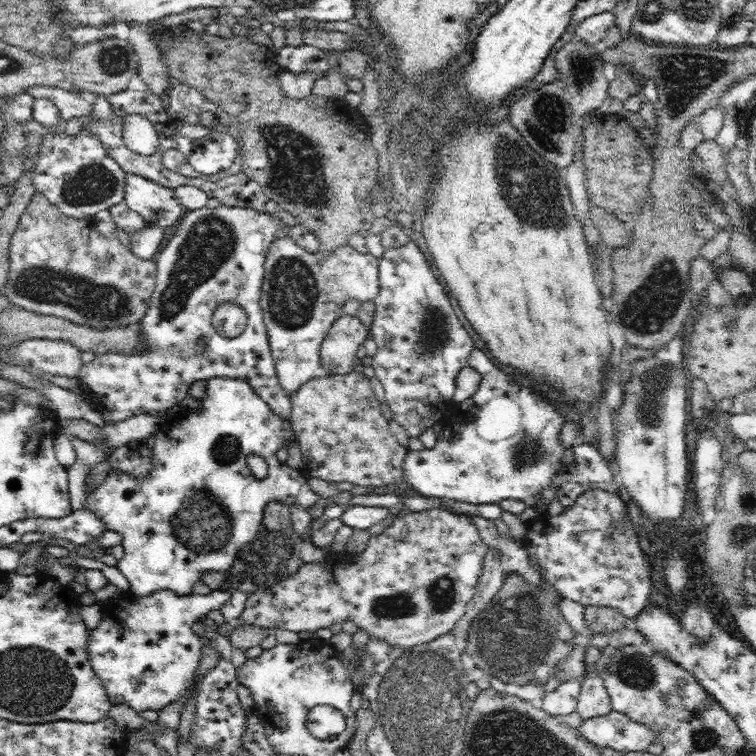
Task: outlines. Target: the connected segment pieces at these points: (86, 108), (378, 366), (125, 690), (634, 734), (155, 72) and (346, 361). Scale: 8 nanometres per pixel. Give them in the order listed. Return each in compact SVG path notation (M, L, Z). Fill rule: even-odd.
M30 86L26 93L30 93L34 100L48 98L60 109L62 117L52 130L54 134L65 133L67 120L73 116L81 118L93 111L93 96L88 96L84 92L78 93L56 86Z
M412 240L398 248L385 249L378 260L379 293L373 300L375 313L370 331L377 344L371 366L385 390L385 401L396 420L410 437L418 437L438 422L453 401L457 374L466 365L475 344L452 309L451 298L434 277L425 254Z
M164 589L155 593L138 596L130 590L119 590L107 601L98 601L103 618L98 627L91 630L87 642L87 659L106 689L112 705L128 704L140 714L143 710L162 710L179 701L184 691L193 684L203 646L201 636L192 631L197 621L204 620L211 610L219 610L228 602L232 590L213 589L210 594L185 594Z
M610 711L604 716L587 718L578 729L588 742L623 753L646 752L652 742L660 741L656 731L630 720L627 714L616 711Z
M128 23L130 28L129 42L134 46L137 58L139 59L139 76L148 85L152 93L158 95L169 92L173 81L164 62L158 44L152 42L144 26L136 23Z
M341 312L341 315L330 327L320 347L320 363L322 363L324 370L332 372L332 374L348 374L354 371L356 366L361 364L361 359L356 355L356 350L360 344L364 344L367 333L366 326L358 317Z

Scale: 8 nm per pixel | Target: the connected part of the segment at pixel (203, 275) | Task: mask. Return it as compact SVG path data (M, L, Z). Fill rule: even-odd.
M218 206L214 210L208 207L186 210L173 228L172 238L154 257L157 262L155 290L140 324L142 348L132 354L104 352L96 355L92 362L83 364L78 372L78 379L85 386L85 390L88 390L83 396L100 412L106 424L132 416L164 417L170 407L180 405L194 382L212 377L245 380L278 416L290 420L292 401L281 388L277 377L260 304L265 260L280 226L281 222L275 214L272 216L253 208ZM222 303L236 303L246 311L247 326L236 338L225 339L216 334L213 327L214 311ZM200 339L204 340L204 346L199 346Z

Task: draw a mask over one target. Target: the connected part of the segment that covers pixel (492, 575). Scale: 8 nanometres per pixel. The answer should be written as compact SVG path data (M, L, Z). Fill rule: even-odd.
M489 548L483 562L483 569L481 570L476 592L467 604L466 614L460 618L460 622L458 622L460 626L456 626L451 630L461 653L466 650L470 624L481 614L481 611L487 608L488 602L496 596L504 582L506 568L500 558L502 558L502 555L500 555L498 549Z

